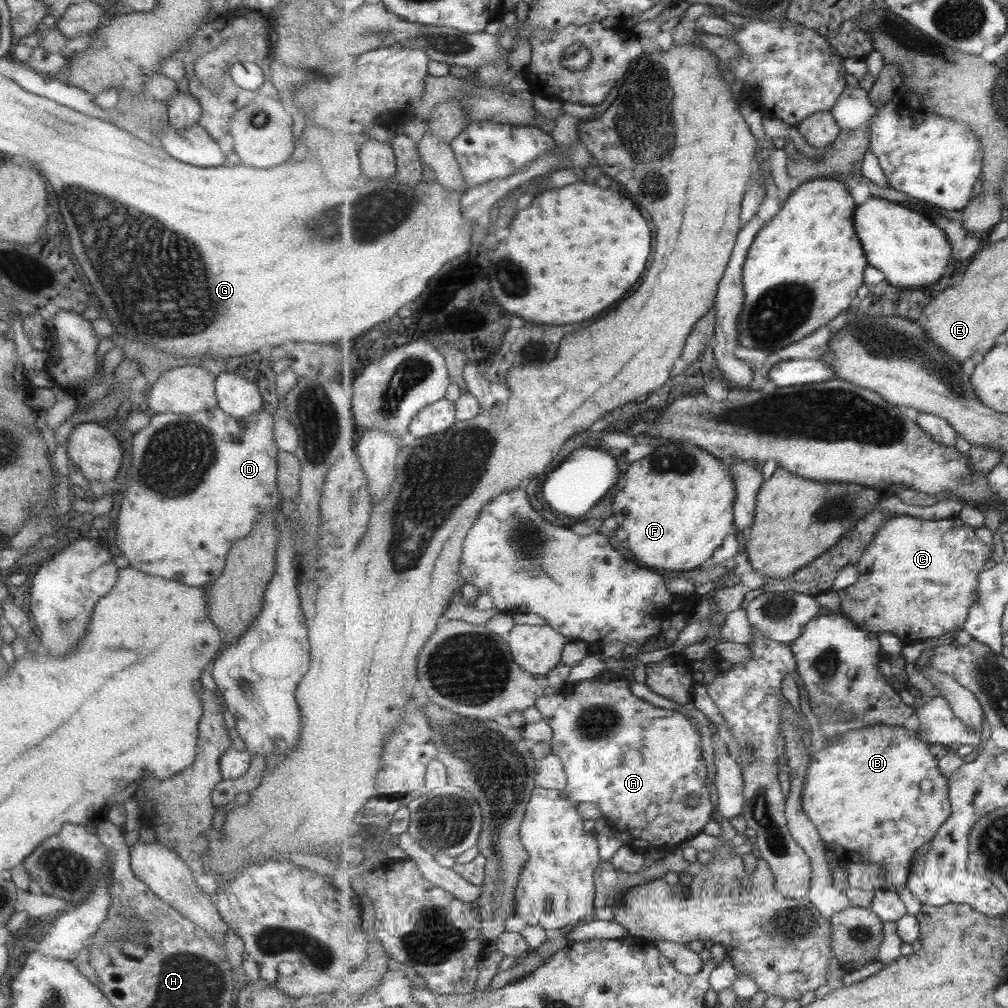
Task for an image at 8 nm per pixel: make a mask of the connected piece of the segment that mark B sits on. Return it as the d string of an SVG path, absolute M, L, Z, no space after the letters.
M862 727L858 729L850 729L845 733L838 734L830 740L825 748L819 752L813 753L811 756L812 765L807 773L807 780L804 790L804 809L809 816L809 819L815 824L815 827L820 832L820 835L826 841L826 846L829 847L837 855L838 862L851 863L879 863L886 870L885 888L891 889L900 884L907 884L910 877L909 862L915 856L915 852L927 844L932 842L935 835L949 820L952 814L952 804L950 802L950 782L949 778L939 770L939 760L935 758L935 754L931 752L933 747L928 742L922 739L918 730L909 731L909 728L904 727Z

